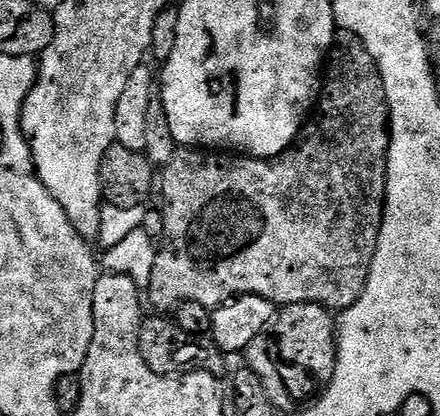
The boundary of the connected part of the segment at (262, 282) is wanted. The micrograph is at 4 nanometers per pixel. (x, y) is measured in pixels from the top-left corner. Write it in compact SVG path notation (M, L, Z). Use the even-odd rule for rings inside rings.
M340 30L326 59L326 81L322 86L323 97L319 99L314 113L305 121L304 129L296 135L295 142L287 146L273 158L249 158L247 156L229 156L224 152L205 152L200 148L178 148L168 166L163 167L165 190L162 197L164 204L164 246L156 252L156 263L152 281L146 287L146 298L157 306L157 311L172 312L183 302L197 302L200 306L215 308L232 301L242 294L253 294L270 300L277 308L313 302L330 311L348 310L362 296L368 283L370 268L376 253L376 244L380 240L380 229L386 217L386 199L388 196L388 139L390 123L388 120L388 101L382 76L374 56L354 36L354 32Z

